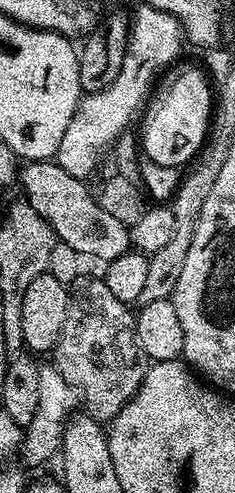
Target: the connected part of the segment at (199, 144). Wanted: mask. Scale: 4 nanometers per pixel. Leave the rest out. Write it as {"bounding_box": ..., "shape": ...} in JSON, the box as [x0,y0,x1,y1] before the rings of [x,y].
{"bounding_box":[143,64,214,167],"shape":[[[173,64],[159,78],[143,110],[143,156],[154,159],[154,163],[162,163],[166,167],[187,166],[203,150],[214,112],[214,89],[213,86],[212,89],[208,86],[207,75],[196,65],[180,64]]]}

